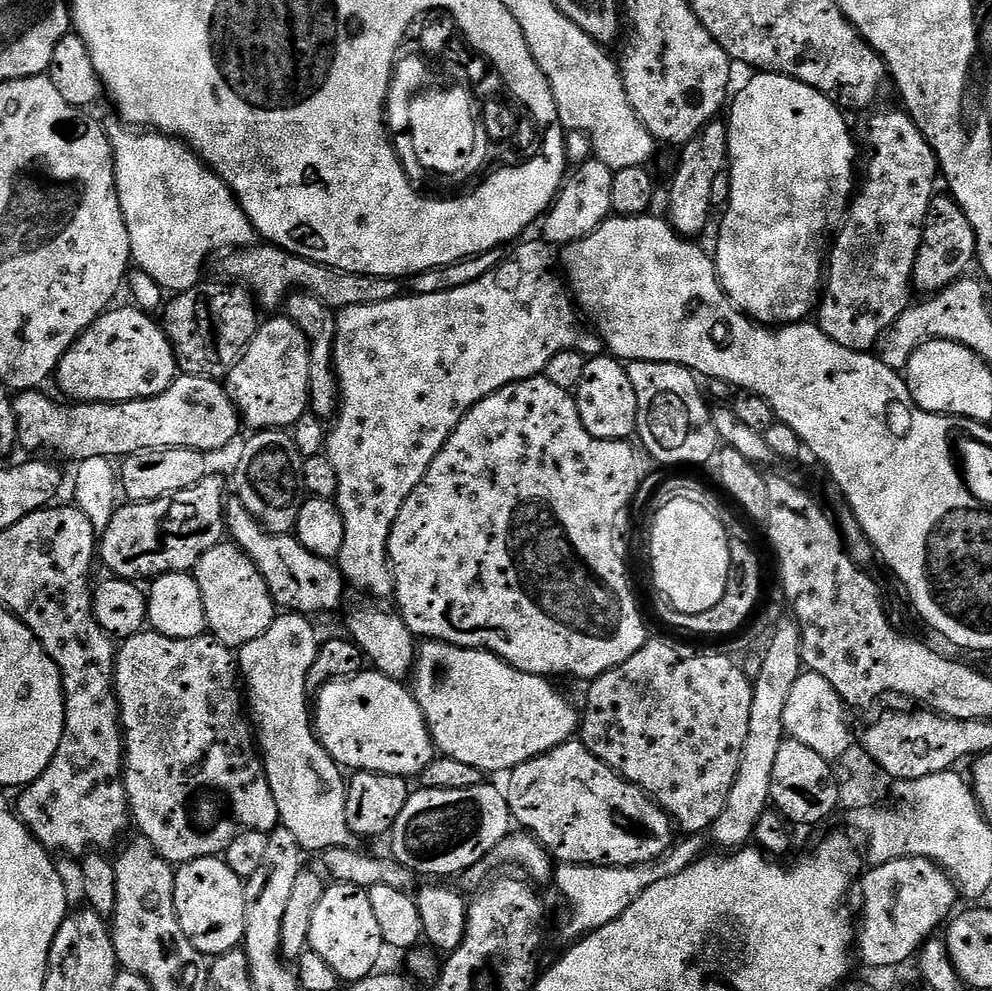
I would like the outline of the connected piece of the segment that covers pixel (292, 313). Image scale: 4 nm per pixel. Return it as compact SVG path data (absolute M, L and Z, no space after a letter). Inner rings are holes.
M297 290L284 301L282 305L283 315L294 321L298 330L306 334L308 339L308 353L310 354L310 386L308 398L310 410L319 420L331 421L340 410L340 379L336 376L336 360L333 358L336 346L336 318L337 309L326 306L317 296L311 292Z

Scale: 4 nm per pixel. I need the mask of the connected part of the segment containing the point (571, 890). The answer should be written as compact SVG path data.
M692 834L684 841L673 843L666 855L661 856L651 866L638 868L599 868L589 864L560 864L554 872L554 885L564 895L568 903L568 925L564 928L564 936L568 942L575 942L590 932L597 932L602 926L614 922L625 910L638 899L654 882L667 876L678 874L695 864L705 855L705 837Z

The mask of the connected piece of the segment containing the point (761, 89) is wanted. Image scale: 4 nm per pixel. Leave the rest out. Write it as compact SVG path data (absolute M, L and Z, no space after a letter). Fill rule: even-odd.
M775 72L756 74L752 81L735 96L726 116L728 125L728 166L730 174L730 198L723 209L724 221L720 224L720 237L716 240L716 272L720 275L720 284L724 292L732 300L732 305L739 308L745 316L749 316L757 324L765 326L783 326L799 324L813 315L822 295L822 281L826 276L826 244L824 248L824 232L831 233L839 229L846 219L850 201L858 188L858 172L856 176L856 144L852 141L852 132L844 121L845 113L836 107L836 103L826 99L818 90L806 86L789 76L781 76Z

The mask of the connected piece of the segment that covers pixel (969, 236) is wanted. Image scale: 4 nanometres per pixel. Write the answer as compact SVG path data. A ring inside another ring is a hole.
M937 194L930 202L926 222L922 230L922 246L914 264L912 287L917 293L944 292L957 280L969 275L968 267L976 264L976 235L970 218L962 214L962 206L950 194ZM944 195L944 196L943 196Z

